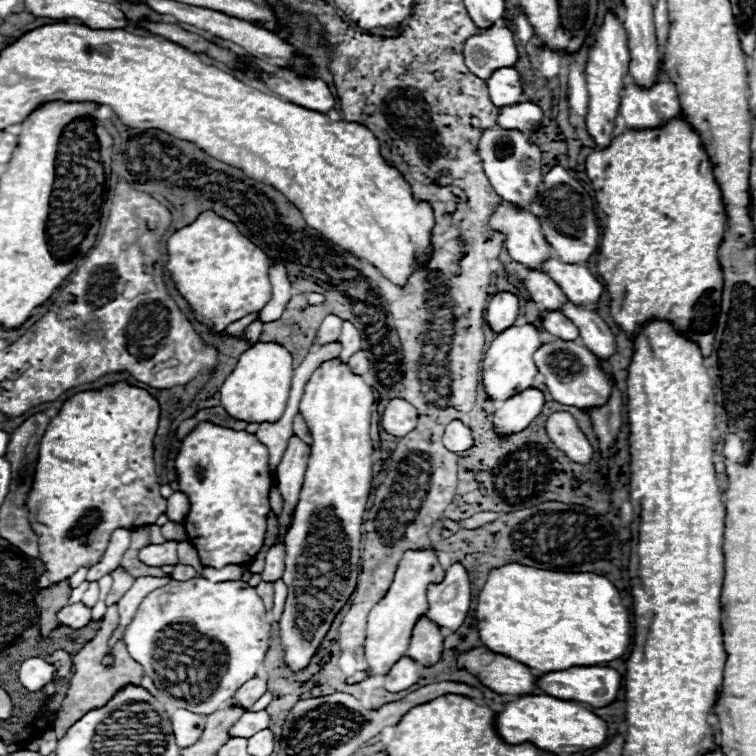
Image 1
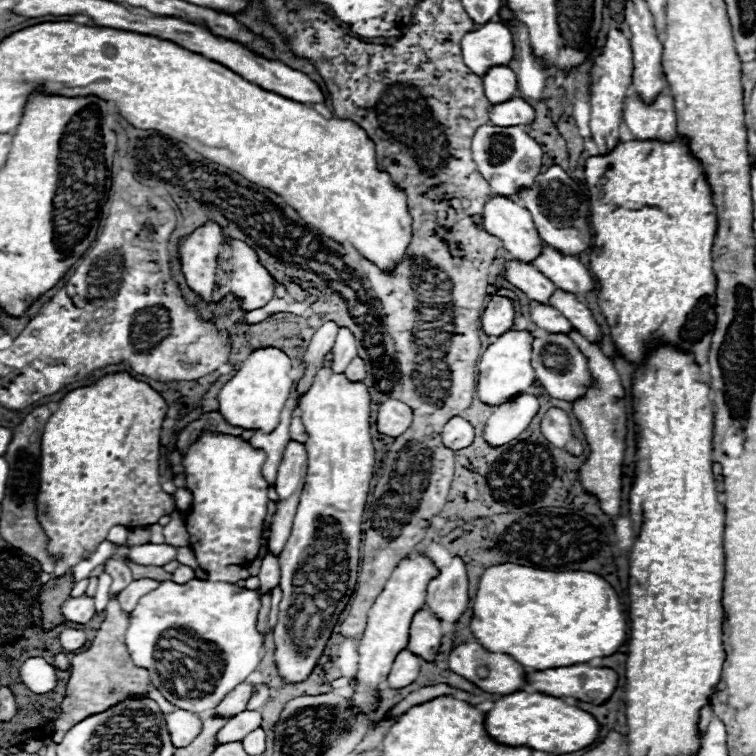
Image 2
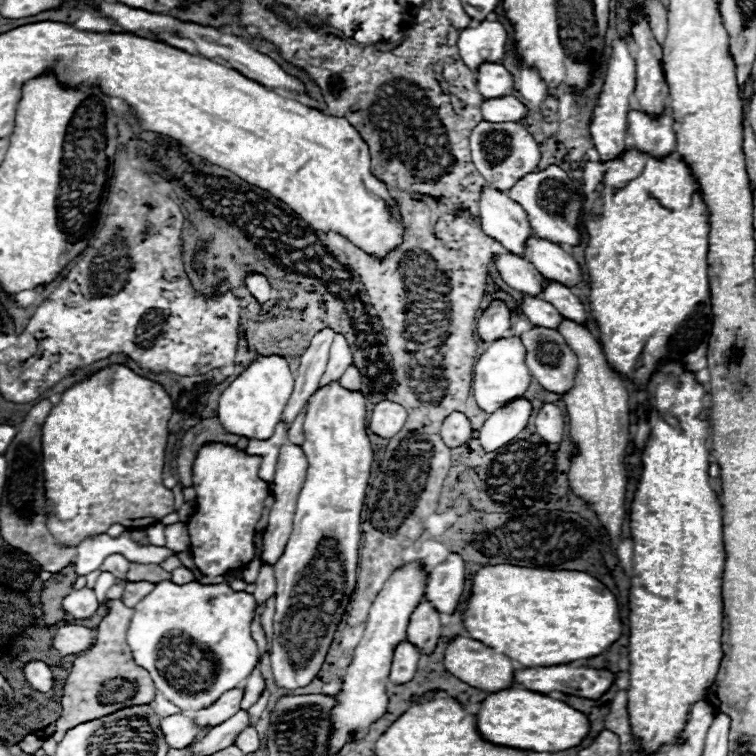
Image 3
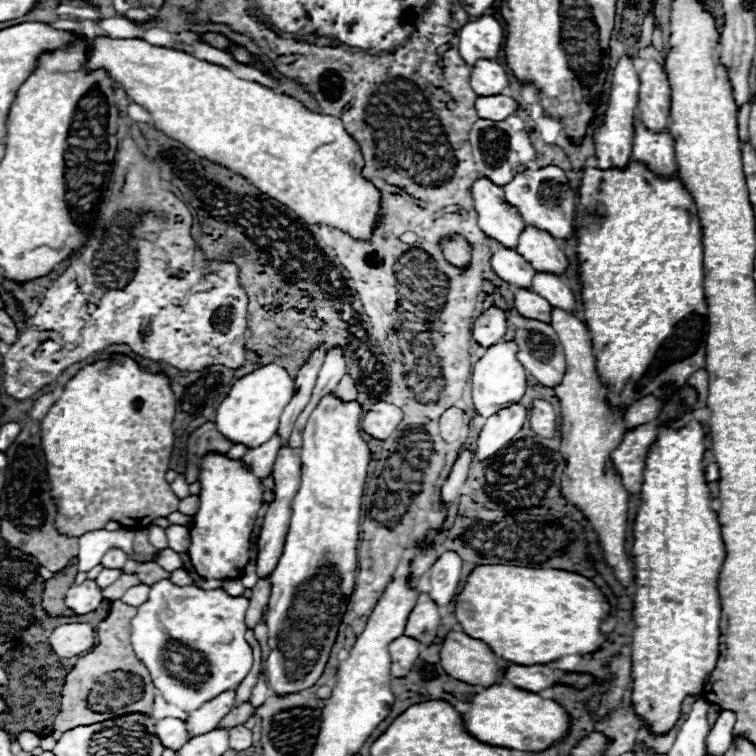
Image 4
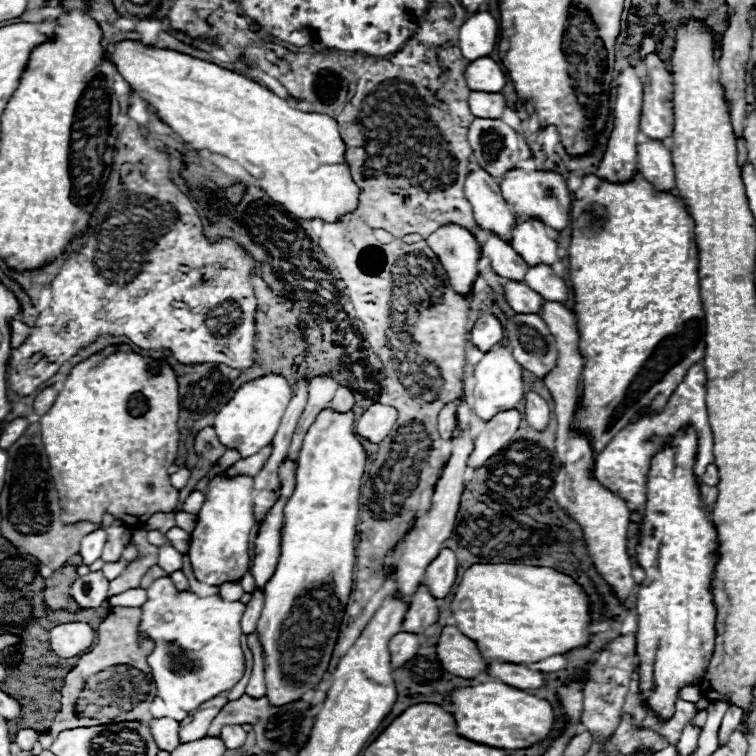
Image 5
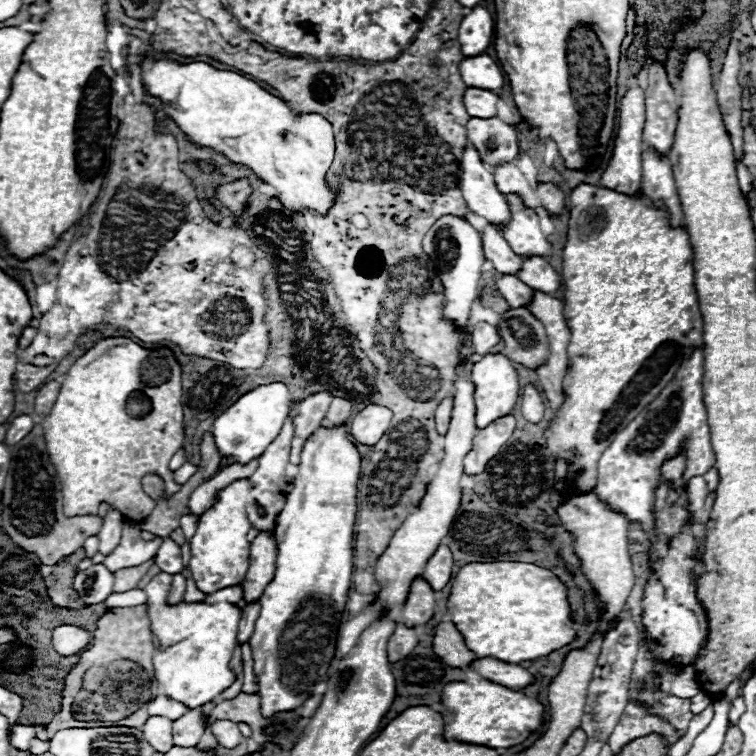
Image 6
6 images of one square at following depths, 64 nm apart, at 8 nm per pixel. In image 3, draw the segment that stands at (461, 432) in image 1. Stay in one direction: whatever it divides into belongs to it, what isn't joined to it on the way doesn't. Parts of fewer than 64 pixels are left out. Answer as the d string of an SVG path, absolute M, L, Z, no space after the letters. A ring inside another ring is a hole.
M452 412L440 430L440 436L448 448L464 446L472 438L472 426L462 412Z

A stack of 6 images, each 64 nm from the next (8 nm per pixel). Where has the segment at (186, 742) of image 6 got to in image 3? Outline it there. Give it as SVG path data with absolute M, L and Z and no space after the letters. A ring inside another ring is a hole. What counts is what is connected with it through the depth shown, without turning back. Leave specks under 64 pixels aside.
M234 688L230 692L224 692L212 706L200 710L200 712L194 712L194 722L202 728L206 724L212 724L212 726L218 726L222 724L224 720L228 720L230 716L234 716L234 712L240 710L240 702L244 698L244 688Z

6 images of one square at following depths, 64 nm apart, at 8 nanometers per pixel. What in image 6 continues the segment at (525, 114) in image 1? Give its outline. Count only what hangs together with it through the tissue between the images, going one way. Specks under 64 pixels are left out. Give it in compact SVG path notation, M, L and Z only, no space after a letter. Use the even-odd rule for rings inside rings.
M468 88L464 92L464 106L472 118L492 118L496 116L496 104L500 96L490 90Z

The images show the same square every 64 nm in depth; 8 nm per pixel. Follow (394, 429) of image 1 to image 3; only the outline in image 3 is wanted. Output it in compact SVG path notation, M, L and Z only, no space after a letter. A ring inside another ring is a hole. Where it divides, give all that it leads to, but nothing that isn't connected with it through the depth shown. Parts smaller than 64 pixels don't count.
M384 400L378 402L372 410L372 418L370 418L370 430L382 438L390 438L396 436L402 430L402 424L406 422L406 408L402 408L396 402Z

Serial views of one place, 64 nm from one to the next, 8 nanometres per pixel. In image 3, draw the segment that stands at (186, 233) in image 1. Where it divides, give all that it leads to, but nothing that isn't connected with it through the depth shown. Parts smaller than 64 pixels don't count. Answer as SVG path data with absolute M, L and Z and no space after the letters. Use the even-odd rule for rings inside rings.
M252 272L252 274L246 276L244 282L246 282L248 292L250 292L260 304L264 304L266 300L270 300L272 294L274 294L274 290L272 290L272 286L270 286L270 282L268 282L268 278L266 278L264 274Z

